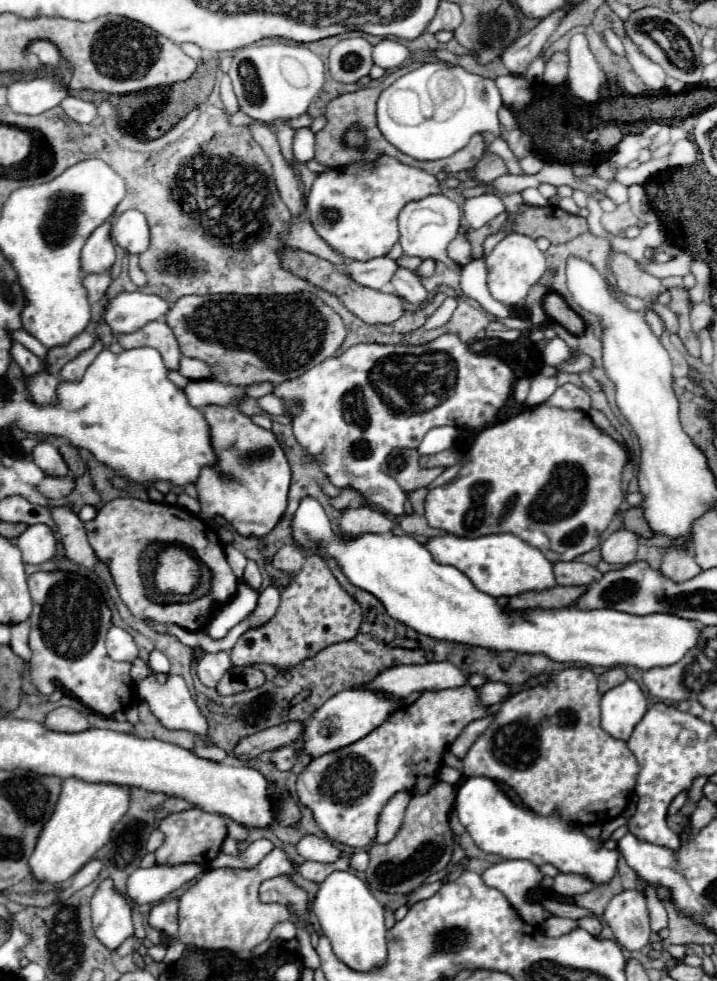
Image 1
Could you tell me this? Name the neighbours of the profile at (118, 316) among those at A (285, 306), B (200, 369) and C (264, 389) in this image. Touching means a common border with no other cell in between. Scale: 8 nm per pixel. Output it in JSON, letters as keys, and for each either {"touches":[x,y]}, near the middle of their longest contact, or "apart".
{"A":{"touches":[168,310]},"B":"apart","C":"apart"}

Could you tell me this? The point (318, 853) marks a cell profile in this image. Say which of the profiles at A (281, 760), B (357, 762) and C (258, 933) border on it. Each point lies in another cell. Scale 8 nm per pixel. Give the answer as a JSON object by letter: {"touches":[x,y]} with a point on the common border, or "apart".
{"A":"apart","B":{"touches":[334,842]},"C":{"touches":[325,863]}}

